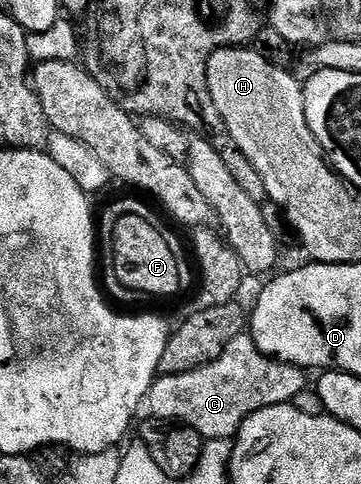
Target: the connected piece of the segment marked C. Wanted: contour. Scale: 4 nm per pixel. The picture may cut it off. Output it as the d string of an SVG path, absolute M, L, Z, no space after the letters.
M243 335L232 339L228 347L212 363L208 363L199 369L193 369L187 373L177 373L171 377L162 375L150 386L148 394L148 409L159 421L172 421L192 427L204 439L224 440L233 438L238 428L248 415L260 411L264 407L273 405L288 405L293 402L300 391L308 387L307 370L299 365L289 365L283 361L275 361L273 357L266 357L256 347L256 343L249 335Z

